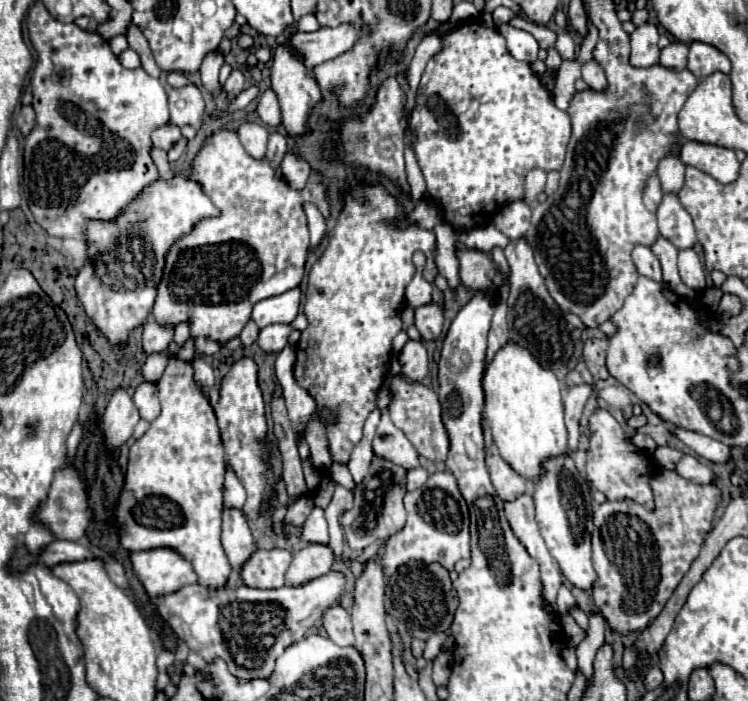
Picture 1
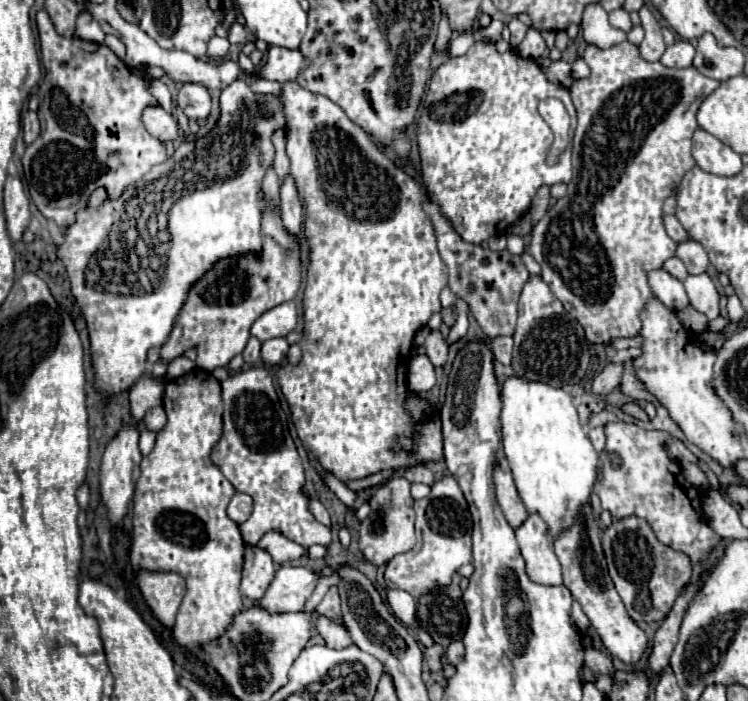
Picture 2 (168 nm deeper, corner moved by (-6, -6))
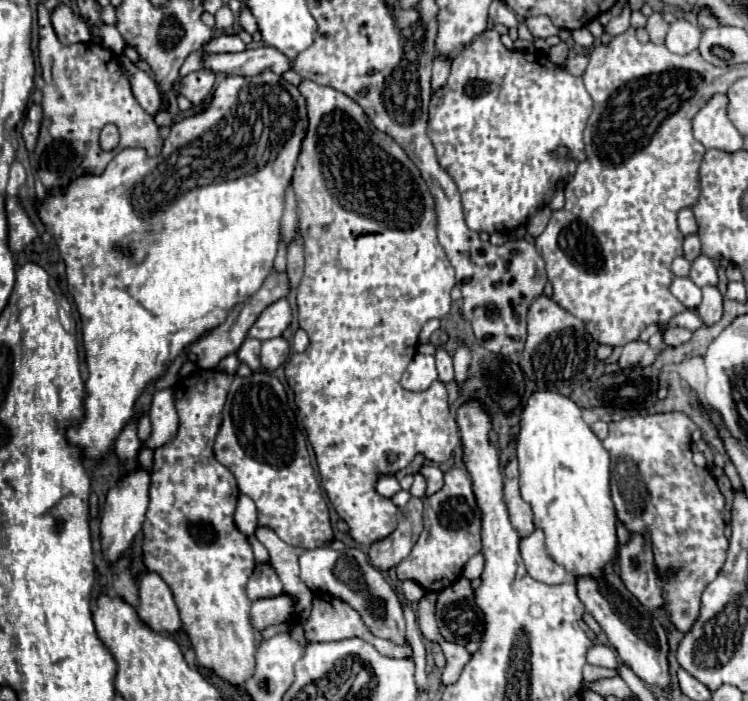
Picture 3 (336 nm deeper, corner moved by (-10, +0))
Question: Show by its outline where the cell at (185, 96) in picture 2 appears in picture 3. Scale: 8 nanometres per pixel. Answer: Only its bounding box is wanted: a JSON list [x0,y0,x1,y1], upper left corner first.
[180,68,214,106]

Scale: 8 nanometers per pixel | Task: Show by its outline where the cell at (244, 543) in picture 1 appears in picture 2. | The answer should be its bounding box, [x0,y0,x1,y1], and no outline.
[240,546,276,600]

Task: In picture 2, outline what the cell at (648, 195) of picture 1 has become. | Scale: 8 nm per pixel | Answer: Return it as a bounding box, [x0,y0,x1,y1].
[664,214,688,242]

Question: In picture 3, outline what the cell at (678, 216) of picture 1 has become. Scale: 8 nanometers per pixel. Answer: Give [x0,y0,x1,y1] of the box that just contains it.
[688,256,718,288]

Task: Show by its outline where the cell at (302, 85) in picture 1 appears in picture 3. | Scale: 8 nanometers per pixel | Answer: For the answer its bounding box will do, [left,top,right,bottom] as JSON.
[284,80,460,546]

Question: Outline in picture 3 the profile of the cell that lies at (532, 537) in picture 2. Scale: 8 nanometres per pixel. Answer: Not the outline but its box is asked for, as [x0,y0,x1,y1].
[520,528,568,584]

